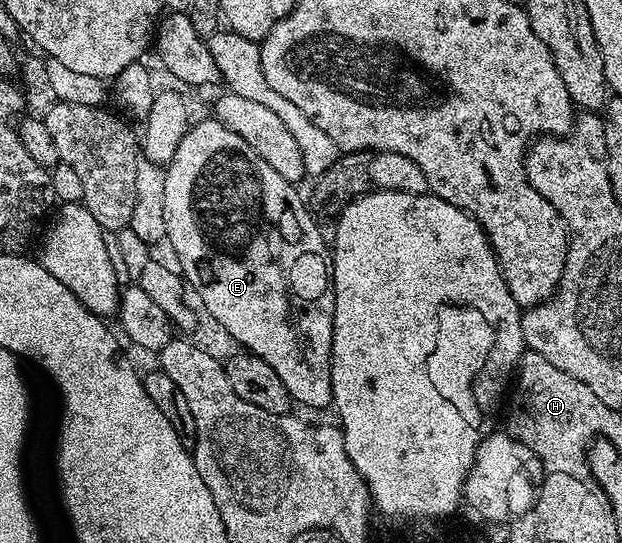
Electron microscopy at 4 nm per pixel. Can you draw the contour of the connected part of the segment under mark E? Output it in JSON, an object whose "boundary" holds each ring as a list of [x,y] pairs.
{"boundary":[[[208,117],[208,119],[203,119],[203,120],[201,120],[201,121],[200,121],[200,123],[195,123],[195,122],[192,122],[192,123],[191,123],[191,124],[190,124],[190,126],[188,126],[188,128],[187,128],[187,132],[186,132],[186,133],[185,133],[185,137],[181,137],[181,145],[177,145],[177,153],[173,153],[173,157],[172,157],[172,158],[171,158],[171,162],[170,162],[170,163],[168,163],[168,164],[166,164],[166,167],[165,167],[165,170],[166,170],[166,172],[167,172],[167,176],[166,176],[166,177],[165,177],[165,229],[166,229],[166,230],[167,230],[167,238],[166,238],[166,242],[167,242],[167,243],[168,243],[168,244],[170,244],[170,243],[171,243],[171,247],[172,247],[172,249],[173,249],[173,250],[175,250],[175,259],[176,259],[176,261],[175,261],[175,260],[174,260],[174,262],[175,262],[175,263],[176,263],[176,264],[177,264],[177,267],[178,267],[178,270],[179,270],[179,271],[180,271],[180,272],[181,272],[181,274],[182,274],[182,276],[183,276],[183,278],[184,278],[184,280],[185,280],[185,283],[186,283],[186,286],[187,286],[187,287],[188,287],[188,288],[190,288],[190,290],[191,290],[191,291],[192,291],[192,292],[193,292],[193,295],[194,295],[194,298],[195,298],[195,295],[196,295],[196,297],[197,297],[197,298],[199,298],[199,299],[200,299],[200,301],[201,301],[201,302],[203,302],[203,307],[204,307],[204,309],[205,309],[205,310],[207,310],[207,311],[208,311],[208,313],[209,313],[209,314],[211,314],[211,315],[212,315],[212,317],[213,317],[213,318],[215,318],[215,319],[216,319],[216,321],[217,321],[217,322],[219,322],[219,323],[220,323],[220,325],[221,325],[221,326],[223,326],[223,327],[224,327],[224,329],[225,329],[225,330],[227,330],[227,335],[228,335],[228,337],[229,337],[229,338],[231,338],[231,339],[236,339],[236,341],[237,341],[237,342],[239,342],[239,343],[240,343],[240,345],[241,345],[241,346],[243,346],[243,347],[240,347],[240,348],[243,348],[243,349],[246,349],[246,350],[247,350],[247,351],[248,351],[248,352],[250,352],[250,354],[252,354],[252,355],[256,355],[256,356],[257,356],[257,357],[261,357],[261,361],[265,361],[265,365],[273,365],[273,370],[275,370],[275,371],[276,371],[276,373],[277,373],[277,377],[278,377],[278,378],[279,378],[279,380],[280,380],[280,381],[282,381],[282,382],[283,382],[283,384],[285,384],[285,389],[289,389],[289,393],[290,393],[290,394],[291,394],[291,397],[292,397],[292,400],[294,400],[294,402],[295,402],[295,403],[296,403],[296,404],[299,404],[299,403],[304,403],[304,405],[305,405],[305,406],[307,406],[307,407],[327,407],[327,408],[330,408],[330,407],[331,407],[331,406],[332,406],[332,401],[331,401],[331,346],[332,346],[332,345],[333,345],[333,313],[334,313],[334,312],[335,312],[335,288],[334,288],[334,286],[333,286],[333,255],[332,255],[332,252],[331,252],[331,251],[330,251],[330,250],[329,250],[329,244],[328,244],[328,243],[326,243],[326,242],[325,242],[325,241],[323,241],[323,240],[322,240],[322,239],[321,239],[321,236],[320,236],[320,234],[319,234],[319,232],[318,232],[318,224],[317,224],[317,223],[316,223],[316,216],[315,216],[315,215],[314,215],[314,214],[312,214],[312,213],[311,213],[311,215],[310,215],[310,213],[309,213],[309,212],[307,212],[307,207],[308,207],[308,204],[307,204],[307,203],[306,203],[306,202],[305,202],[305,199],[304,199],[304,203],[305,203],[305,204],[303,204],[303,199],[302,199],[302,197],[301,197],[301,196],[299,196],[299,190],[300,190],[300,188],[299,188],[299,187],[298,187],[298,186],[296,186],[296,184],[293,184],[293,183],[290,183],[290,182],[289,182],[289,181],[285,181],[285,177],[281,177],[281,173],[276,173],[276,172],[275,172],[275,171],[274,171],[274,169],[269,169],[269,165],[265,165],[265,161],[264,161],[264,160],[263,160],[263,159],[262,159],[262,158],[261,158],[261,157],[257,157],[257,153],[253,153],[253,149],[249,149],[249,145],[245,145],[245,141],[241,141],[241,137],[237,137],[237,133],[233,133],[233,129],[229,129],[229,128],[228,128],[228,127],[226,127],[226,126],[225,126],[225,125],[221,125],[221,124],[220,124],[220,123],[219,123],[219,121],[218,121],[218,119],[216,119],[216,118],[214,118],[214,117]]]}

